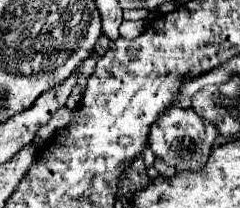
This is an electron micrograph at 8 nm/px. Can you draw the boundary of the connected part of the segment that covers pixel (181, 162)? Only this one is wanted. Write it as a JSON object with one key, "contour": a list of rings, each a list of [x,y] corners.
{"contour":[[[171,106],[167,112],[159,116],[161,122],[153,122],[147,138],[147,146],[153,150],[157,158],[161,158],[165,164],[175,166],[179,172],[183,170],[201,170],[211,154],[213,142],[219,136],[217,128],[207,122],[205,118],[197,116],[191,108],[183,110],[181,106]]]}

